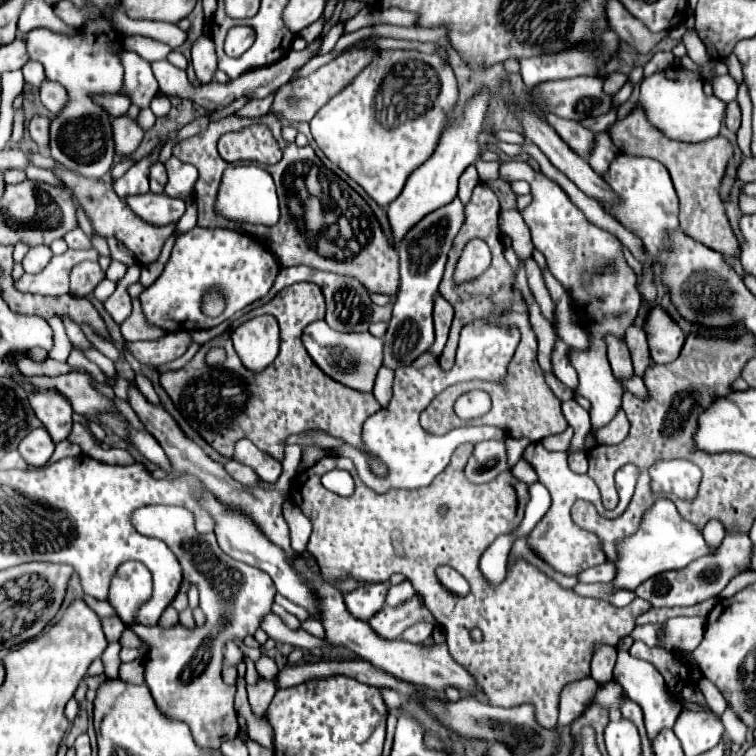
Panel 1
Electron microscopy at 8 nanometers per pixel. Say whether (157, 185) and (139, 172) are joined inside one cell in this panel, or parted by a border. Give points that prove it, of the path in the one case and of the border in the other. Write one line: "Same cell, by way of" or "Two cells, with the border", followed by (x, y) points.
Two cells, with the border (150, 191), (149, 168), (150, 165), (152, 165), (152, 163), (155, 163), (158, 159)

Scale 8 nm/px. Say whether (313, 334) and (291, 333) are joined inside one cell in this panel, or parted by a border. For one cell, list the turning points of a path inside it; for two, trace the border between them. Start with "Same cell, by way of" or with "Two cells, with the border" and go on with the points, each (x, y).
Two cells, with the border (326, 319), (311, 322), (303, 330), (302, 343), (305, 346), (305, 350), (309, 353), (311, 360), (327, 376), (330, 376), (339, 383)

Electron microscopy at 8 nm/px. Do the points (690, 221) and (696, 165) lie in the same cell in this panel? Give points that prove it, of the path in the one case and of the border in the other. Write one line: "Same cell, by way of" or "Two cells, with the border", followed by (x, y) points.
Same cell, by way of (690, 191)

